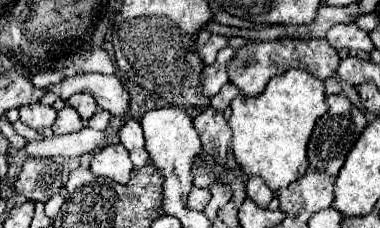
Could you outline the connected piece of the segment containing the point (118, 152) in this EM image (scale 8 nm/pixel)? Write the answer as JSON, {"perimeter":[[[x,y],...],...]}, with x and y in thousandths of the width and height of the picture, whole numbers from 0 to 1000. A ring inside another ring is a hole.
{"perimeter":[[[292,632],[245,675],[234,737],[250,772],[282,772],[313,807],[329,807],[339,789],[350,719],[324,632]]]}

